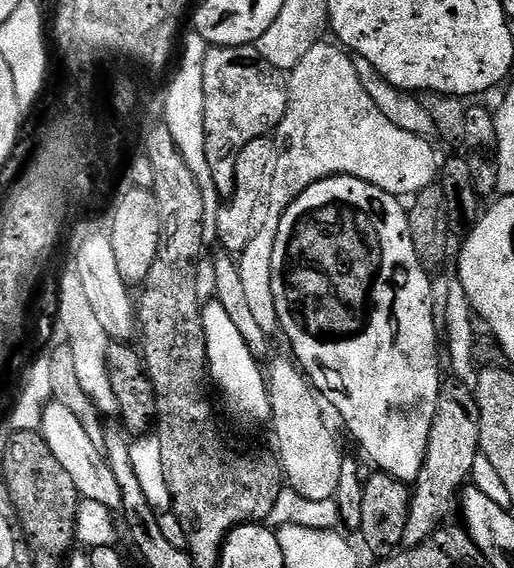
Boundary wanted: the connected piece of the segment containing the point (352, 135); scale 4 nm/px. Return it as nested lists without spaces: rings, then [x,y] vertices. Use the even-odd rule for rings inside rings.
[[[328,41],[316,43],[287,76],[288,108],[274,132],[276,159],[272,162],[266,210],[254,241],[238,255],[246,305],[258,325],[269,333],[280,325],[272,288],[274,241],[281,215],[299,195],[306,193],[310,185],[335,175],[361,179],[397,197],[415,197],[438,179],[438,158],[433,144],[386,121],[362,81],[358,81],[352,55],[336,47],[331,47]]]

